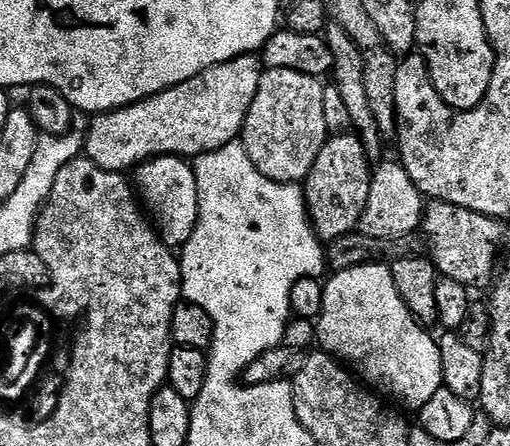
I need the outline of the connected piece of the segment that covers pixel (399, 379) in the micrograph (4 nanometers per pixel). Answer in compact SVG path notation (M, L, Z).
M380 262L368 263L331 273L329 278L330 283L327 281L324 286L322 314L316 319L317 345L339 363L349 367L367 387L373 388L379 395L387 399L395 398L390 400L399 407L411 406L414 412L421 411L422 406L428 404L428 400L432 400L432 396L436 396L436 392L444 386L440 348L435 335L430 335L431 331L404 304L396 288L396 280L392 280L390 266Z

